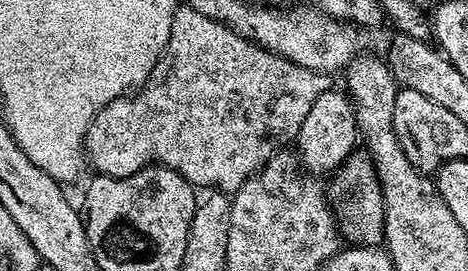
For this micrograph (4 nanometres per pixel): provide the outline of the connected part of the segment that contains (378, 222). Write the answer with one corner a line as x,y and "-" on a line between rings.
354,154
346,158
328,177
327,184
331,189
337,231
342,241
362,248
380,245
385,238
385,207
381,185
377,183
377,171
368,155

